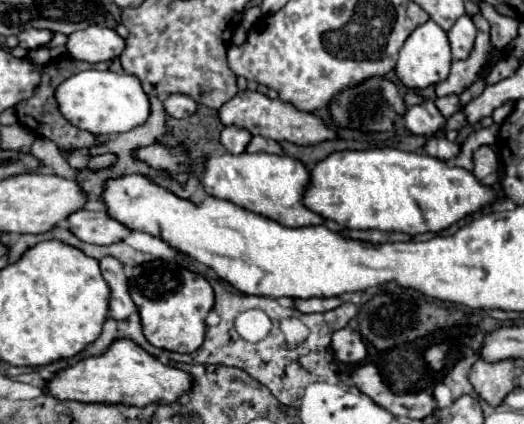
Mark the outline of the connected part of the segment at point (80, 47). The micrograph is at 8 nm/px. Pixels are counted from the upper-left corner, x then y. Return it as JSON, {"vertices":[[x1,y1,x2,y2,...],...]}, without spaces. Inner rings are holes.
{"vertices":[[92,25,72,33,66,43,66,49,74,59,88,63,112,61,122,55,124,47,126,41,114,29,100,25]]}

